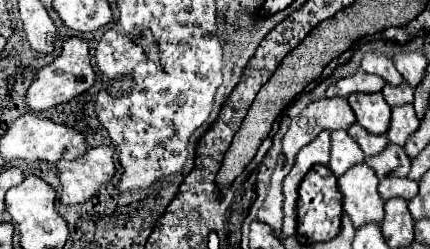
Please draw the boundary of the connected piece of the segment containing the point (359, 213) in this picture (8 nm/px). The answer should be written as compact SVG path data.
M358 164L358 168L350 168L344 176L338 178L340 192L344 196L344 212L352 218L354 228L360 228L364 224L380 224L384 218L384 200L378 194L378 178L374 176L374 170L368 164Z

